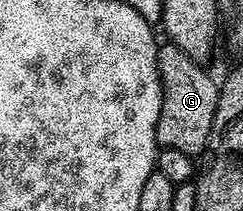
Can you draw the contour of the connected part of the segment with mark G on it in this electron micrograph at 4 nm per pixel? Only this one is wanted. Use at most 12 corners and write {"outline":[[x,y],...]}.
{"outline":[[180,47],[158,51],[159,146],[206,150],[219,82]]}

